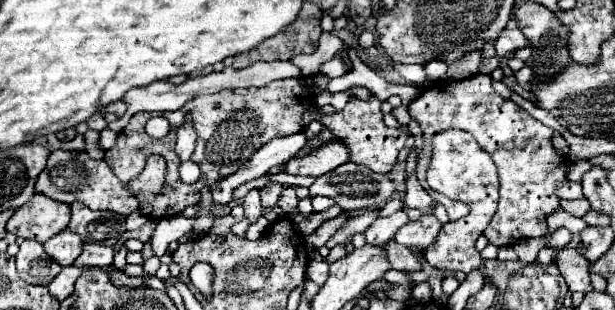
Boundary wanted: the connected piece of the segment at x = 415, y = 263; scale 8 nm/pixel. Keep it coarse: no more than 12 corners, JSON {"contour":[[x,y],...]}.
{"contour":[[388,241],[392,269],[422,271],[422,257],[408,247]]}

